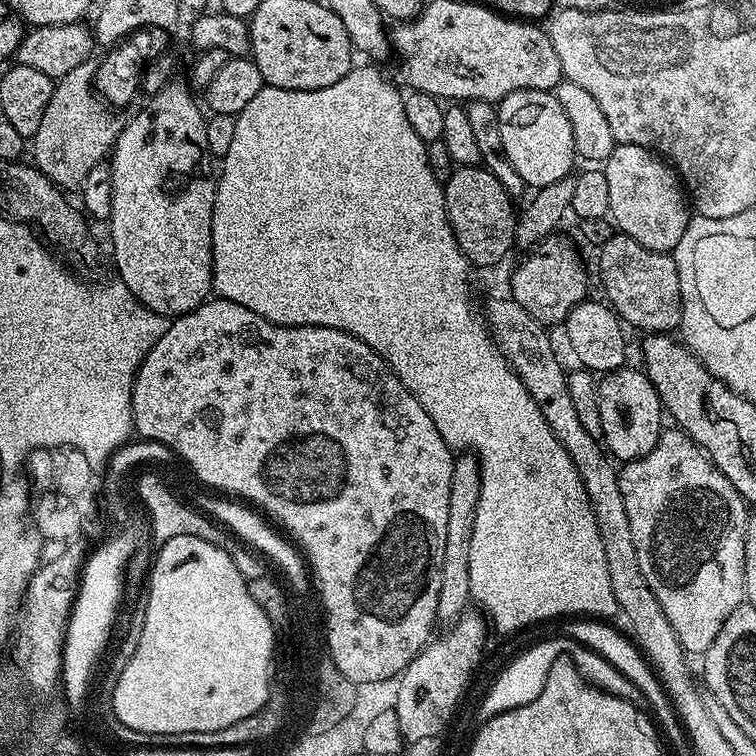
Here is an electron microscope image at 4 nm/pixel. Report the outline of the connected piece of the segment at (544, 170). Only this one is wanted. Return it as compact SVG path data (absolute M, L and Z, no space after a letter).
M518 90L498 104L502 134L502 146L510 163L522 174L525 185L533 189L550 186L558 178L573 171L572 163L577 163L574 146L574 130L570 130L570 118L552 92L542 90Z

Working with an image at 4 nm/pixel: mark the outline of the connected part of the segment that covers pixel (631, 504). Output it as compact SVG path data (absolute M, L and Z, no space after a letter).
M675 426L665 427L654 450L642 458L627 461L619 473L622 498L626 502L626 514L630 514L630 530L638 550L638 566L642 566L646 582L654 590L654 598L658 598L658 606L662 606L662 614L674 626L674 634L685 652L703 654L714 638L718 638L722 622L744 600L742 554L749 505L730 486L730 478L714 466L708 453Z

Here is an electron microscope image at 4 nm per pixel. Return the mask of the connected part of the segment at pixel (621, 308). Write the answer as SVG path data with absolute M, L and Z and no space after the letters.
M617 231L610 238L610 242L599 245L598 252L600 252L600 280L604 283L605 294L608 295L606 300L621 321L629 329L641 328L641 333L644 334L675 333L680 327L682 318L682 294L675 259L662 252L646 250L642 242L634 242L634 238L630 238L622 231Z

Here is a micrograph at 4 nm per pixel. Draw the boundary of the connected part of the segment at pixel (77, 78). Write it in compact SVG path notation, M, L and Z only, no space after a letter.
M95 59L87 60L64 76L52 88L51 100L43 111L38 130L32 137L32 158L35 167L64 190L77 189L84 183L86 174L103 160L115 147L124 125L123 118L114 114L97 94L93 85L98 68Z

